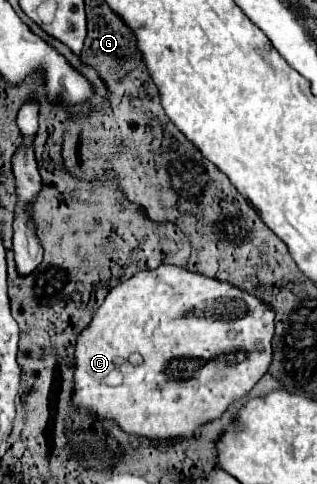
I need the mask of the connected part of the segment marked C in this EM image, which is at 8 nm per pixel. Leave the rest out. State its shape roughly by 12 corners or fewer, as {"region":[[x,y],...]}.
{"region":[[162,264],[110,290],[72,404],[186,438],[272,362],[274,310]]}

